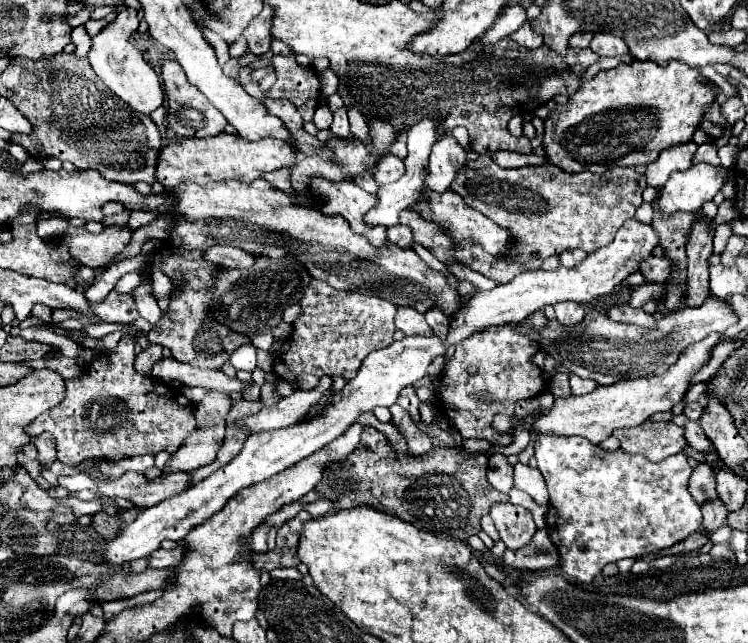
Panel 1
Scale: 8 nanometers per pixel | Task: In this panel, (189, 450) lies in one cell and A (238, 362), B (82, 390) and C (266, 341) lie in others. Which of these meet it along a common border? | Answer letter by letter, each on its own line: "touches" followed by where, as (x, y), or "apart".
A: apart
B: touches (191, 434)
C: apart

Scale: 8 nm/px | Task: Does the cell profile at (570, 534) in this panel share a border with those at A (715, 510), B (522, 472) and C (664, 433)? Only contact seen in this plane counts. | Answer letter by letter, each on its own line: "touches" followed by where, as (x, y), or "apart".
A: touches (702, 517)
B: touches (545, 485)
C: touches (647, 458)

